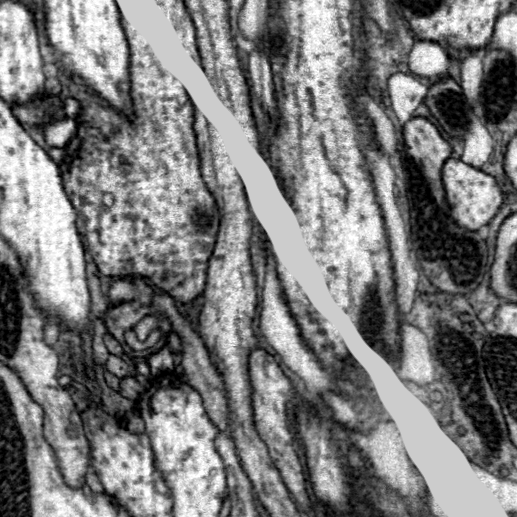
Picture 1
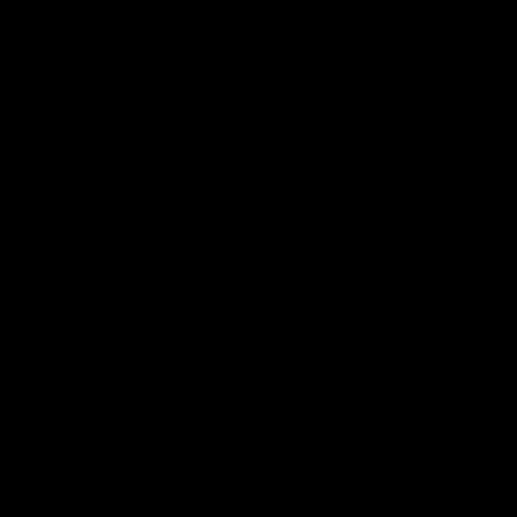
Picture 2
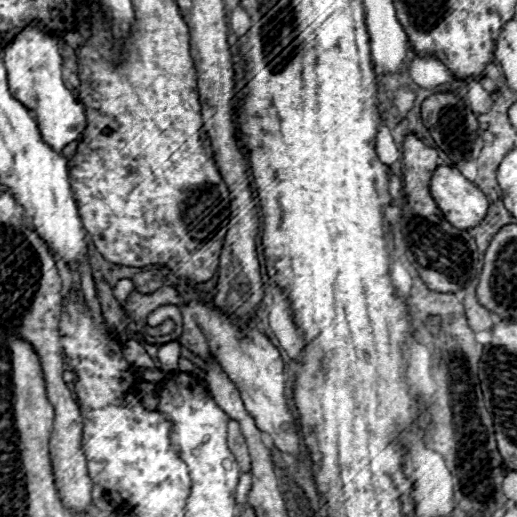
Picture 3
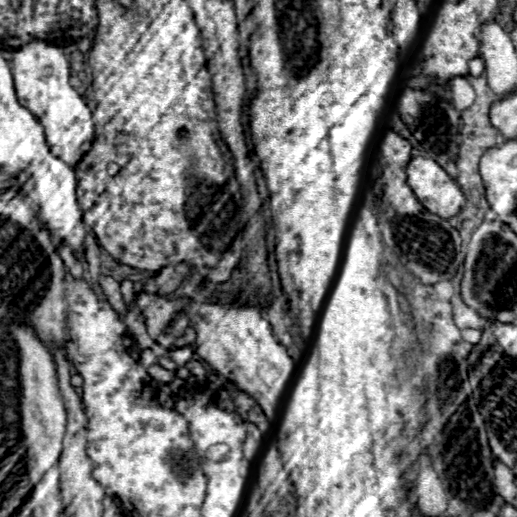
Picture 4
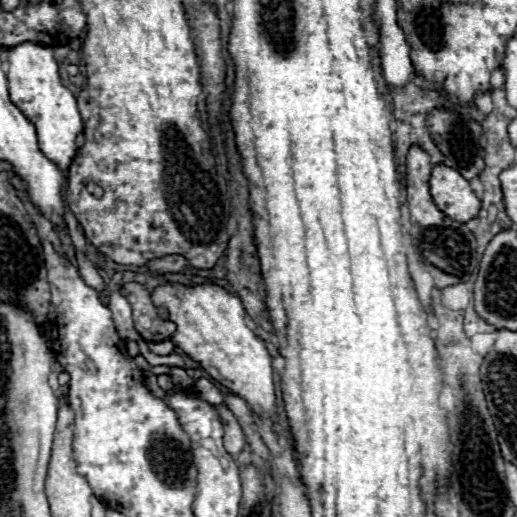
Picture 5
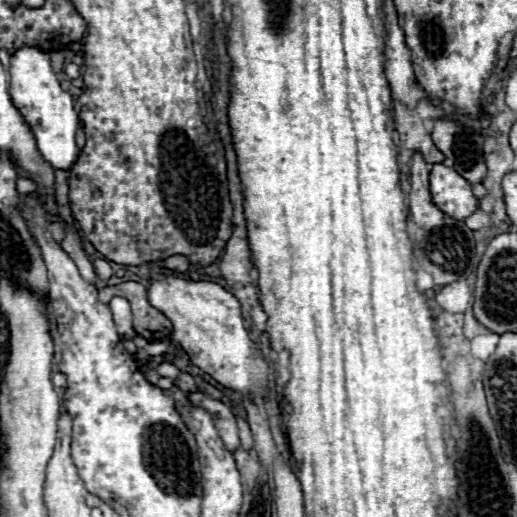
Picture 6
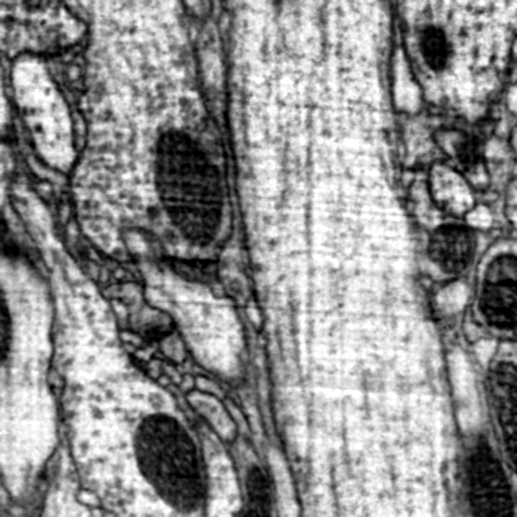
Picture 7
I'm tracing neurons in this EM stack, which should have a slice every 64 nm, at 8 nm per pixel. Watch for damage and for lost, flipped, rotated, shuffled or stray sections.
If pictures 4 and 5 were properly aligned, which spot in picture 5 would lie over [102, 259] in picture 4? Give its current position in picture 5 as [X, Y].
[91, 254]

